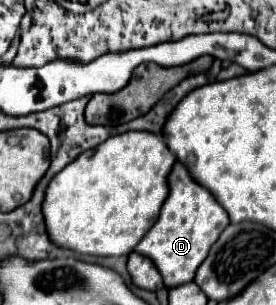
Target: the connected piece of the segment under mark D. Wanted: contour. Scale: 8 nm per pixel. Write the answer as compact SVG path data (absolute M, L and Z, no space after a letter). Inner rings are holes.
M175 163L169 173L169 195L161 207L159 219L147 231L147 235L135 247L135 253L149 257L159 269L163 283L167 289L193 281L197 267L209 253L209 247L217 241L221 231L229 225L229 217L221 205L213 199L213 195L197 185L187 169L181 163Z

